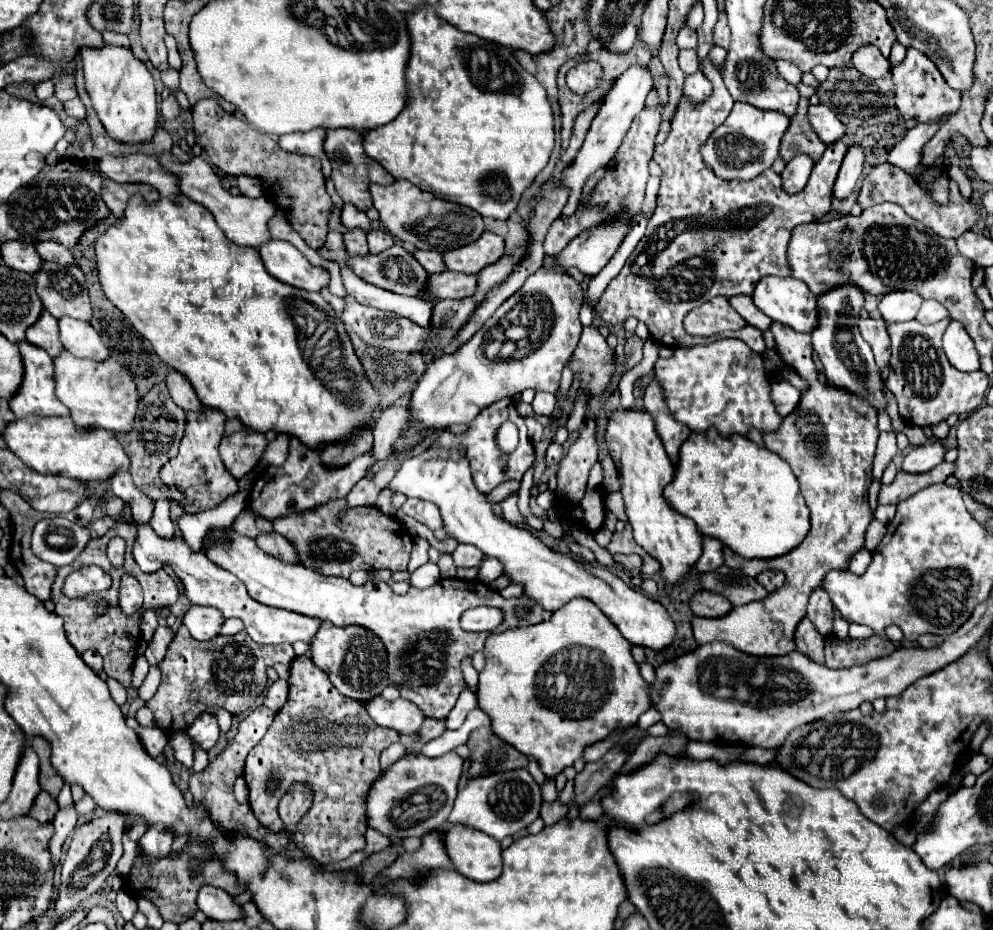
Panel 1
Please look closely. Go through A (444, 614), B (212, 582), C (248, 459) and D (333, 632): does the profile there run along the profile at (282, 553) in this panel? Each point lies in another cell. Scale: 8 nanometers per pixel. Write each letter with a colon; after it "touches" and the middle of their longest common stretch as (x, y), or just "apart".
A: touches (273, 555)
B: apart
C: apart
D: apart

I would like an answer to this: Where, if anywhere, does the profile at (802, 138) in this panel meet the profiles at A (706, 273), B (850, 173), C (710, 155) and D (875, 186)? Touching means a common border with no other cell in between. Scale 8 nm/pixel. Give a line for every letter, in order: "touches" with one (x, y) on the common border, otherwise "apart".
A: touches (821, 153)
B: apart
C: touches (782, 137)
D: apart

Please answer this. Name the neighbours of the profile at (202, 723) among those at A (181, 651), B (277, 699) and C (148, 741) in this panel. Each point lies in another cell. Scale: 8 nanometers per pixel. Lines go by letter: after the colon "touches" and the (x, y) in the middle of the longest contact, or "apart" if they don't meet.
A: touches (198, 715)
B: apart
C: apart

